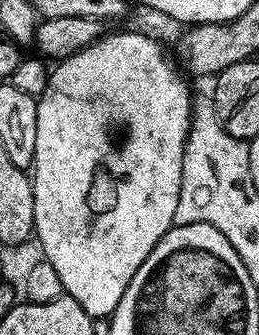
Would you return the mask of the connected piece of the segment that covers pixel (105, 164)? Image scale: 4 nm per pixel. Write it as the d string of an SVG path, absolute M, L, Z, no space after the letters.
M125 30L122 34L106 33L99 41L94 42L92 46L79 53L71 55L69 58L60 59L52 67L49 75L49 83L47 88L37 98L37 123L35 124L35 156L31 167L31 181L33 184L33 228L35 231L36 241L41 241L41 250L44 261L51 264L51 268L55 268L61 281L61 289L68 297L75 300L75 304L79 304L79 308L83 308L83 312L87 312L90 318L109 318L115 312L115 308L119 304L119 300L123 300L123 292L127 292L127 284L131 284L131 280L135 276L135 272L139 272L139 268L143 264L143 260L147 260L147 256L151 256L151 252L155 248L155 244L159 244L161 237L165 235L173 225L173 217L175 216L175 208L179 204L179 188L181 187L181 177L183 176L183 152L185 151L185 141L189 135L189 123L193 116L194 99L189 99L189 86L169 67L169 62L165 59L165 50L153 38L148 38L145 34L136 34L133 30Z

